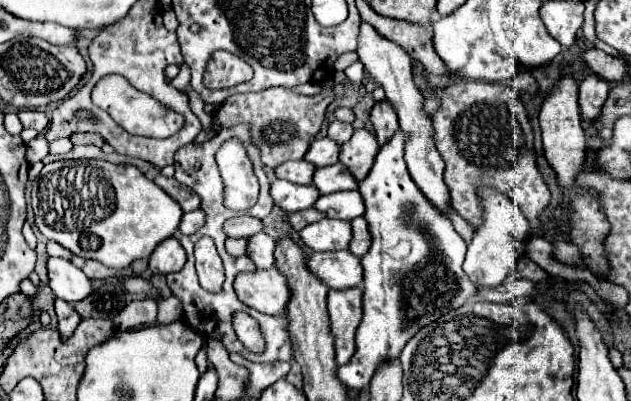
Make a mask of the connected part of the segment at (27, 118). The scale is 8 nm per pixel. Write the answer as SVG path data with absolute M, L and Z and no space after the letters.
M21 110L21 112L17 112L17 116L19 116L23 128L35 128L37 132L43 132L49 126L47 116L37 110Z

